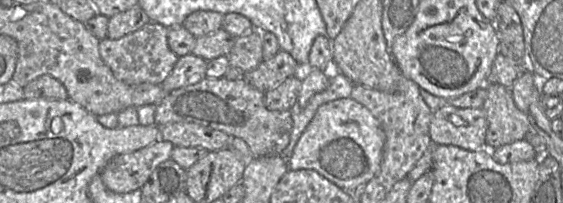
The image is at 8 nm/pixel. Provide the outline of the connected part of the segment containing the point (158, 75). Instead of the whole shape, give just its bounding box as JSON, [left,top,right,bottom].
[99,22,179,84]

